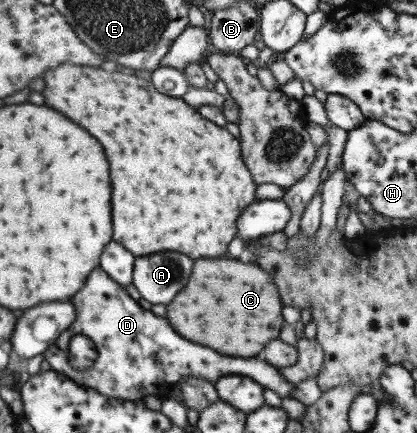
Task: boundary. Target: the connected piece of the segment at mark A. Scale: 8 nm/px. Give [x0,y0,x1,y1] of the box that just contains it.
[133,253,192,305]

